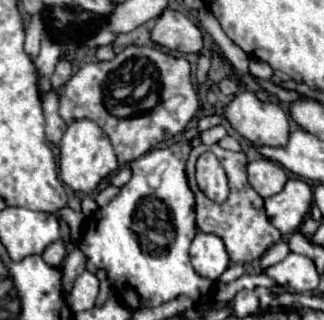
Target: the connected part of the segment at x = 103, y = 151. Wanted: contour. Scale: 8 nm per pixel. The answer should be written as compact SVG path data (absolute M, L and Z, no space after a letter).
M84 118L68 124L60 140L60 178L64 184L68 184L76 192L90 194L100 184L100 180L106 178L116 168L118 168L118 158L114 154L110 138L106 138L104 130L96 122Z

